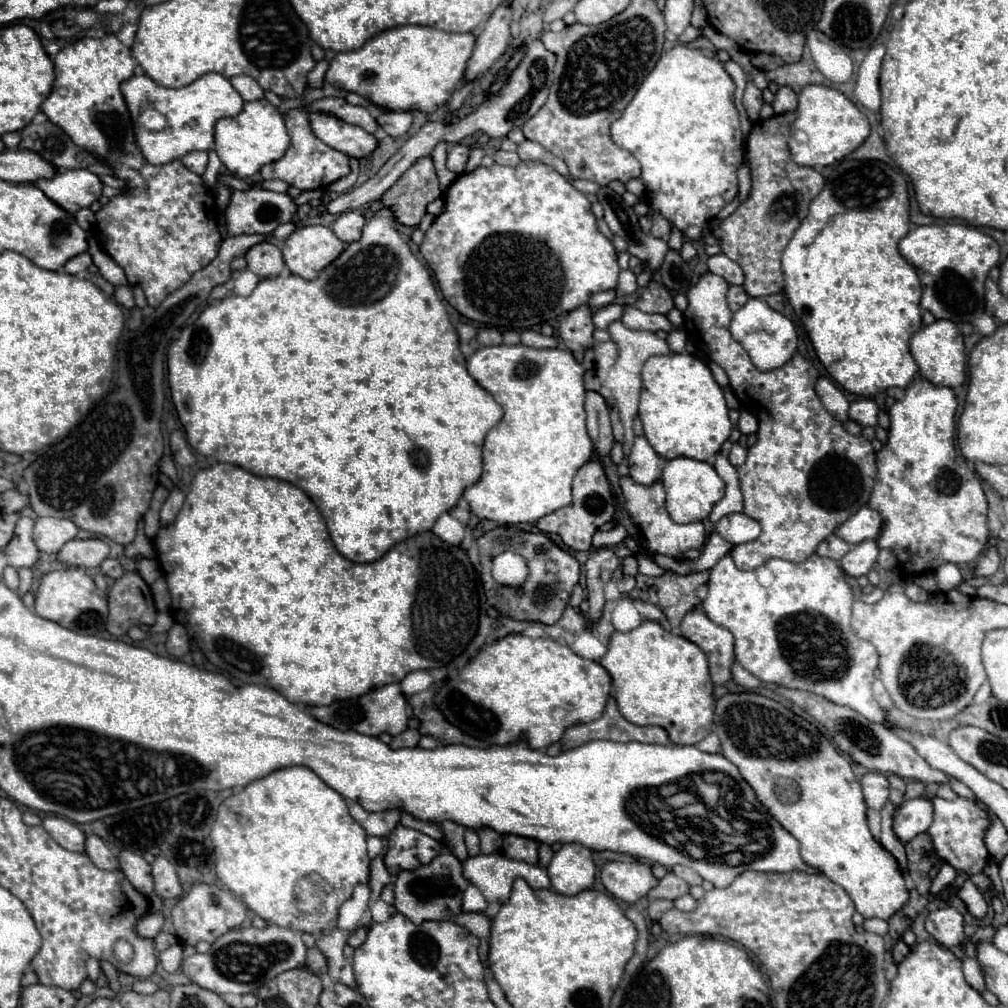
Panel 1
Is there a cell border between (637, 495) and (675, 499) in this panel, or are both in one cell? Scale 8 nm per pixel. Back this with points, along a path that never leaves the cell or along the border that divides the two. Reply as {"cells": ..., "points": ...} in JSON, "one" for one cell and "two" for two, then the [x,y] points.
{"cells":"two","points":[[660,481],[662,482],[662,485],[665,487],[666,509],[668,510],[670,517],[675,522],[681,524],[693,523],[696,521],[702,522]]}

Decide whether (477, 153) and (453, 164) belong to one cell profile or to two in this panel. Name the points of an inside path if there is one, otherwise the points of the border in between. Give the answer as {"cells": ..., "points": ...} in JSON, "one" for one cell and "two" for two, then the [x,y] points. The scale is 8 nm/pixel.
{"cells":"two","points":[[465,172],[464,169],[469,159],[470,147]]}

